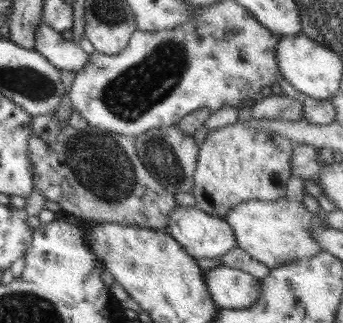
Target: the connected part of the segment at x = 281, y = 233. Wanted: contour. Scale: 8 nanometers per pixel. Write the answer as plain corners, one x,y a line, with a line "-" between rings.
285,197
274,201
242,202
230,209
223,219
233,229
237,247
270,269
308,259
322,251
321,245
313,239
313,231
318,226
327,227
323,211
314,215
302,202

